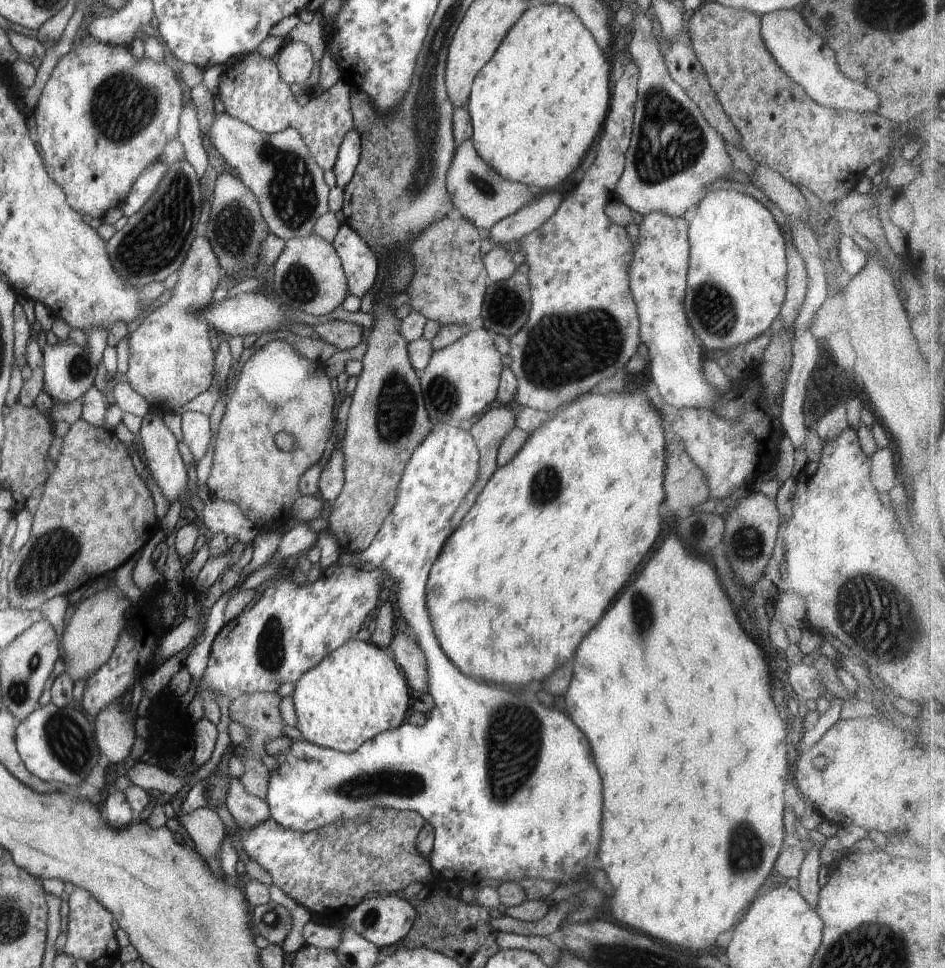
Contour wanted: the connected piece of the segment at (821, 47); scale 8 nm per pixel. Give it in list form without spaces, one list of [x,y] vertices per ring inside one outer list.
[[[782,9],[764,14],[761,38],[780,70],[800,84],[806,94],[820,106],[842,112],[877,112],[883,98],[866,88],[866,83],[848,78],[844,72],[840,72],[834,50],[820,34],[810,29],[800,13],[793,9]]]

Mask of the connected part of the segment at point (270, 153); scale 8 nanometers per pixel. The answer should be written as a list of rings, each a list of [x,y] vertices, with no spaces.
[[[225,112],[216,114],[213,126],[207,134],[211,136],[216,150],[226,160],[228,166],[230,165],[229,169],[238,170],[239,178],[257,196],[262,216],[270,233],[274,233],[284,241],[294,237],[307,237],[313,233],[317,218],[330,211],[329,190],[331,188],[323,177],[324,170],[316,164],[309,146],[297,128],[288,127],[277,133],[263,133]]]

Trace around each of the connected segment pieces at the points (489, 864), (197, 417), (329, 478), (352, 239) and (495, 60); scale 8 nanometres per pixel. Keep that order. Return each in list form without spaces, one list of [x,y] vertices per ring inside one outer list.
[[[444,422],[434,423],[430,434],[426,436],[426,440],[422,440],[422,444],[412,452],[410,460],[406,462],[402,478],[398,482],[396,504],[390,510],[390,514],[384,518],[384,522],[382,522],[380,530],[376,532],[374,540],[370,542],[370,546],[358,554],[342,553],[338,561],[342,565],[352,565],[358,568],[361,568],[362,564],[368,562],[368,564],[372,564],[375,568],[384,570],[386,576],[394,579],[394,589],[397,591],[398,598],[396,603],[398,604],[401,616],[408,624],[411,635],[413,635],[420,650],[422,650],[422,654],[426,658],[426,666],[428,666],[426,668],[426,674],[428,674],[428,690],[426,690],[426,693],[432,696],[435,704],[428,720],[421,727],[404,723],[395,730],[390,729],[381,732],[373,739],[361,744],[351,753],[324,748],[308,741],[292,740],[292,744],[290,744],[287,752],[275,756],[278,766],[271,771],[265,800],[269,804],[271,817],[278,824],[292,831],[303,833],[316,831],[320,827],[331,825],[340,819],[354,819],[358,814],[368,814],[372,809],[378,807],[394,809],[396,811],[416,811],[425,818],[425,822],[428,821],[434,827],[435,841],[433,842],[433,849],[429,854],[429,861],[435,874],[444,876],[444,878],[451,878],[453,881],[458,881],[461,884],[498,884],[506,881],[519,882],[523,878],[542,878],[542,880],[560,882],[561,885],[570,882],[574,876],[582,874],[596,860],[598,846],[600,846],[600,836],[602,836],[602,832],[600,832],[600,820],[602,820],[602,780],[600,780],[600,774],[596,770],[596,764],[594,764],[594,758],[592,758],[592,752],[590,752],[590,744],[588,744],[586,736],[582,734],[582,730],[576,728],[572,719],[566,717],[566,714],[550,710],[550,708],[542,706],[540,702],[526,702],[518,694],[512,696],[510,692],[504,692],[504,690],[498,690],[498,688],[490,688],[486,684],[480,686],[476,680],[472,680],[466,674],[462,674],[462,671],[449,660],[439,645],[428,614],[428,608],[426,608],[426,585],[430,569],[434,564],[434,560],[438,558],[438,554],[440,554],[446,539],[453,532],[450,526],[452,514],[460,506],[460,502],[468,494],[468,491],[474,486],[476,478],[478,478],[479,460],[478,447],[469,431],[463,430],[458,425]]]
[[[194,411],[184,412],[181,415],[183,443],[188,446],[194,462],[198,463],[206,455],[212,438],[210,418],[201,412]]]
[[[342,443],[332,452],[328,464],[322,469],[319,479],[318,496],[327,505],[338,498],[344,486],[344,456],[342,456]]]
[[[343,222],[331,242],[347,276],[348,294],[361,298],[371,291],[378,274],[378,257],[358,233]]]
[[[556,2],[533,3],[472,83],[467,109],[476,152],[506,180],[536,188],[558,186],[578,168],[605,122],[611,103],[610,81],[617,65],[570,7]]]

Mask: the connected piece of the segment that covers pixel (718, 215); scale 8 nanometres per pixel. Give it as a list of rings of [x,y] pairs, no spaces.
[[[716,190],[709,192],[698,202],[694,208],[695,215],[690,216],[688,239],[690,244],[690,261],[687,274],[687,289],[685,292],[684,308],[687,319],[690,321],[695,335],[701,340],[701,344],[708,350],[722,350],[727,348],[731,350],[739,344],[746,344],[748,341],[760,336],[766,329],[776,326],[776,316],[781,311],[785,296],[787,293],[787,262],[786,262],[786,246],[784,246],[784,237],[779,225],[774,220],[774,216],[770,210],[756,200],[752,196],[742,194],[731,190]]]

